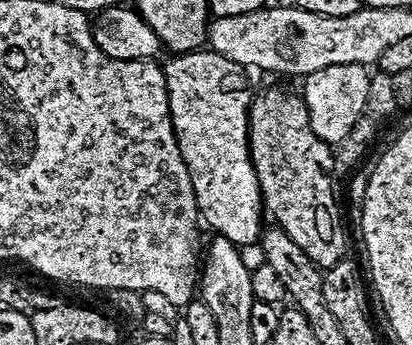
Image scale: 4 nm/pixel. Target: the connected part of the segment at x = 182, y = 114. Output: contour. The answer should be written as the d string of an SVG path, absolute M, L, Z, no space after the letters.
M199 49L193 52L191 59L194 60L191 61L190 67L182 68L167 66L165 72L166 88L168 89L168 97L170 98L170 120L174 126L178 148L186 162L188 177L192 177L192 189L194 190L194 196L198 202L198 214L204 220L205 226L207 223L207 225L211 227L211 232L223 235L228 241L232 241L236 245L243 245L242 243L257 244L264 230L262 223L264 204L262 202L262 190L260 189L258 178L256 177L256 169L250 160L250 104L252 102L252 95L251 92L242 91L246 87L247 72L236 61L232 61L228 57L216 53L212 49Z

